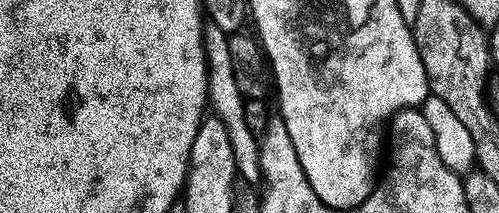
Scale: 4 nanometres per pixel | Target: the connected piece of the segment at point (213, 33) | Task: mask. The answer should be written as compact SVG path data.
M208 22L203 29L203 46L205 47L207 61L207 98L212 114L223 122L229 132L229 141L233 148L235 170L238 176L246 183L255 185L260 182L259 141L251 135L245 124L244 107L245 98L241 95L234 82L233 63L230 62L228 34L221 31L217 25Z

